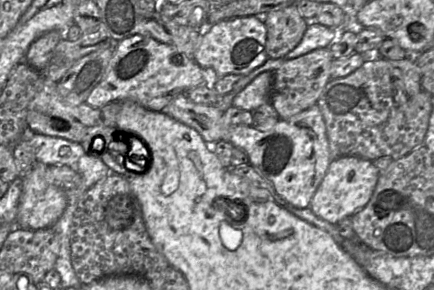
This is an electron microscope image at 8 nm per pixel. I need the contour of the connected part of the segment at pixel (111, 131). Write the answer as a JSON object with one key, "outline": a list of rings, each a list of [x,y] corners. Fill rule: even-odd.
{"outline":[[[43,77],[41,89],[29,104],[27,113],[27,125],[35,133],[61,137],[73,142],[81,142],[88,139],[101,138],[108,143],[116,139],[120,134],[115,127],[116,117],[119,112],[119,103],[109,103],[102,108],[94,108],[86,103],[70,105],[66,103],[58,93],[57,82]]]}

